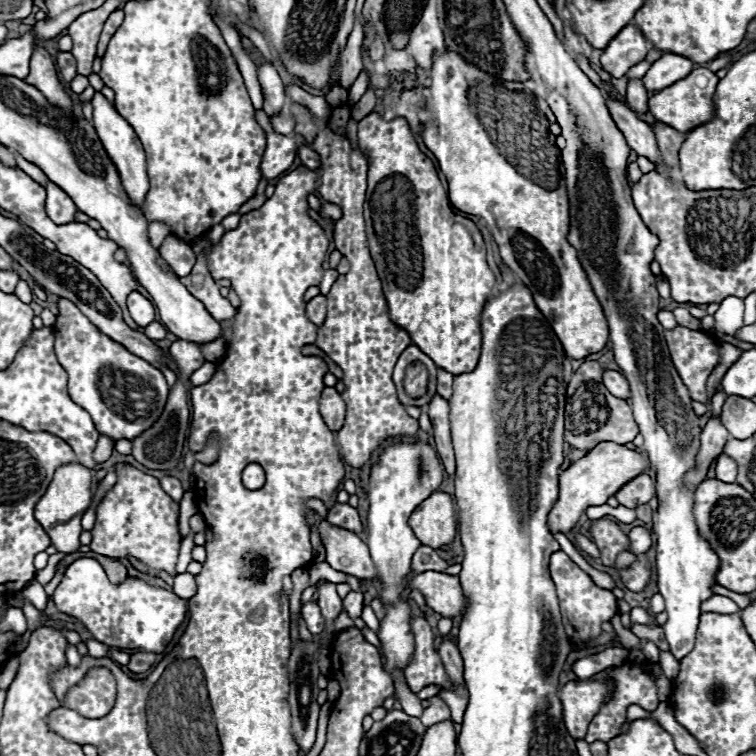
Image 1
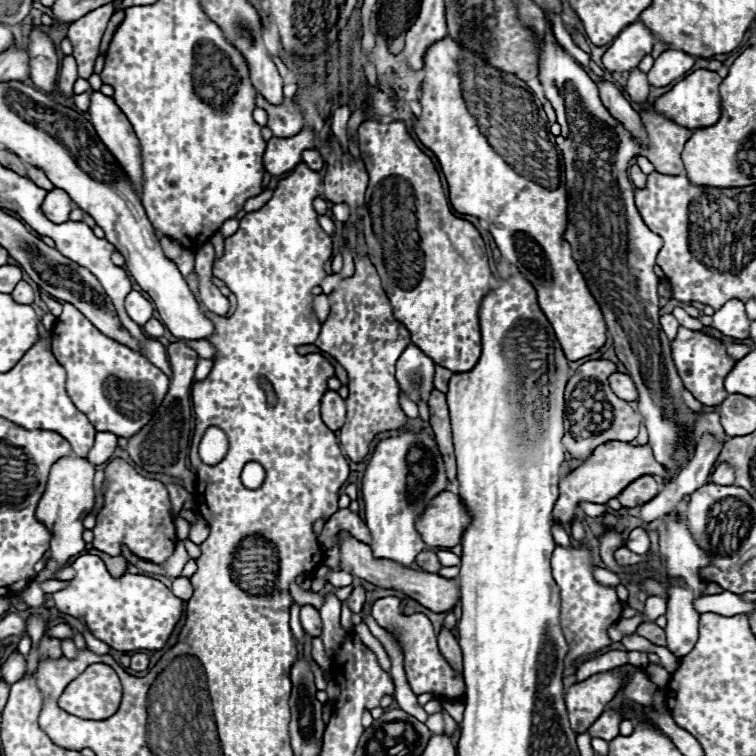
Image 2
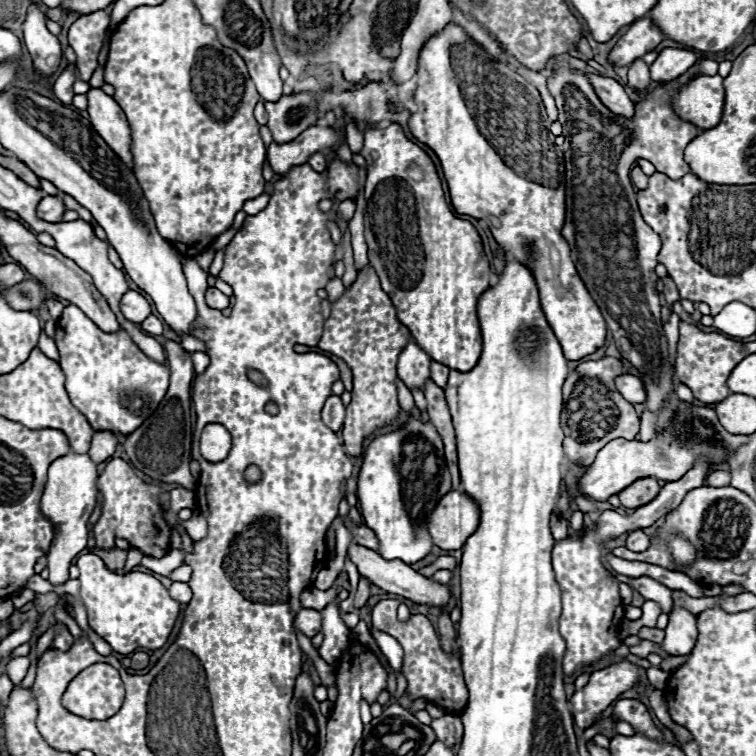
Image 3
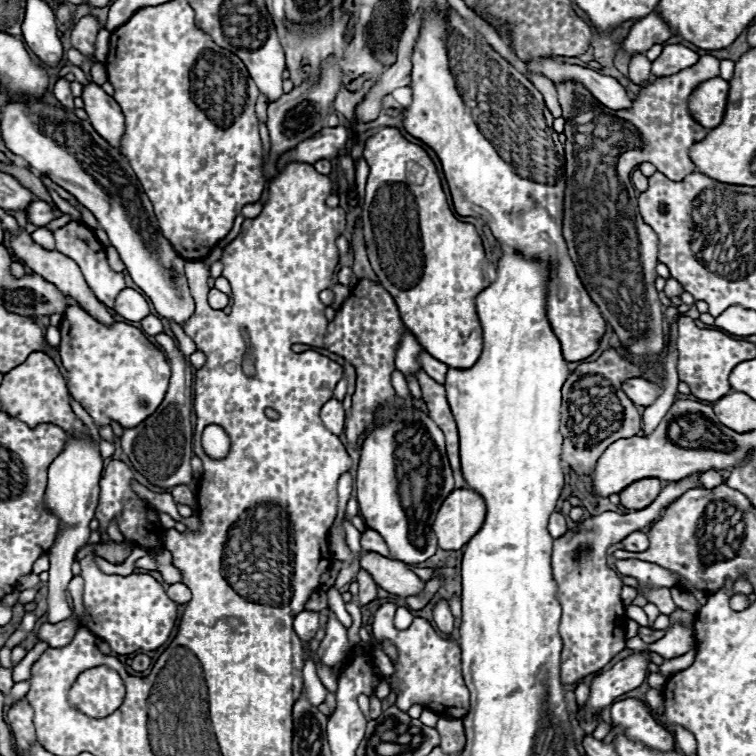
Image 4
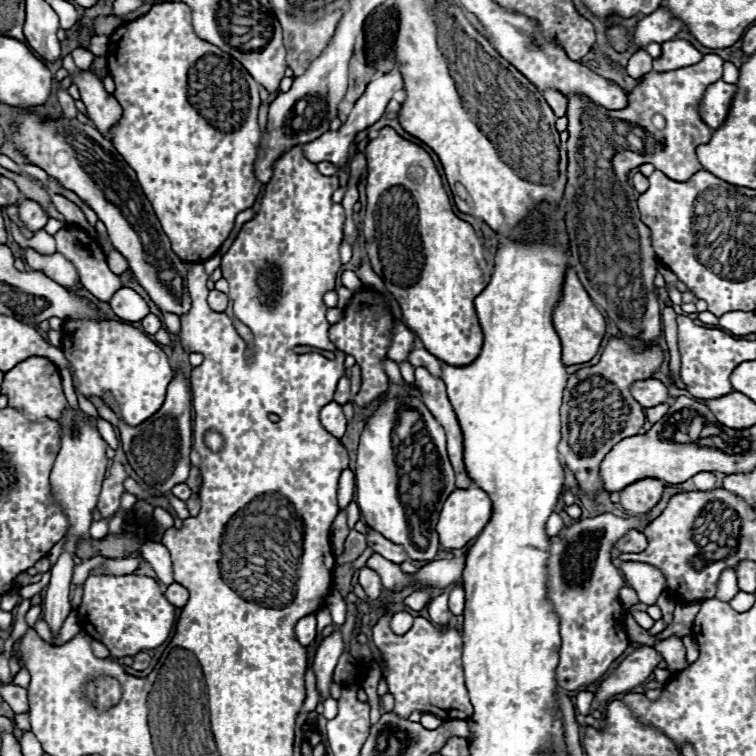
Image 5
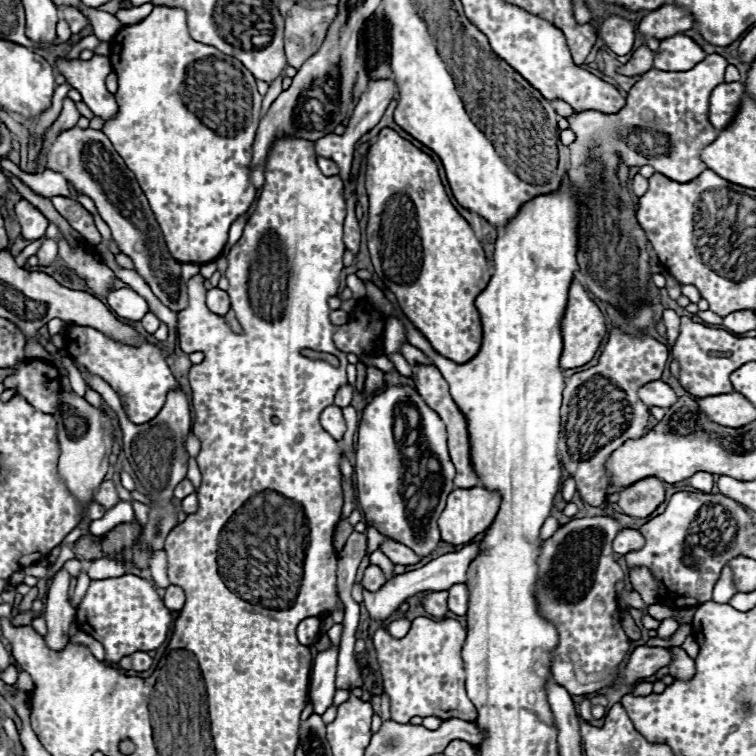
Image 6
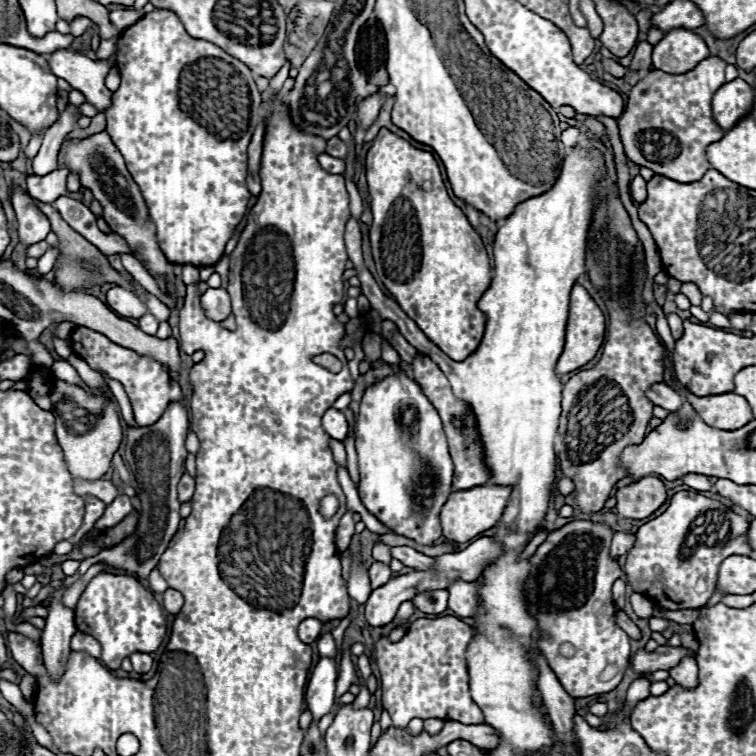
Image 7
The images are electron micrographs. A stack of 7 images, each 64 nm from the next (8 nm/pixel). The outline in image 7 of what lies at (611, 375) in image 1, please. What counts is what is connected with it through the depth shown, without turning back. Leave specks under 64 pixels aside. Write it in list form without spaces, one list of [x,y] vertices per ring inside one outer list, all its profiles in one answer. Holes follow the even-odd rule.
[[[654,384],[648,392],[646,392],[646,398],[650,400],[650,402],[654,402],[654,406],[662,406],[662,408],[666,408],[668,412],[676,412],[680,406],[682,406],[682,398],[680,398],[680,394],[674,390],[674,388],[670,388],[668,384]]]

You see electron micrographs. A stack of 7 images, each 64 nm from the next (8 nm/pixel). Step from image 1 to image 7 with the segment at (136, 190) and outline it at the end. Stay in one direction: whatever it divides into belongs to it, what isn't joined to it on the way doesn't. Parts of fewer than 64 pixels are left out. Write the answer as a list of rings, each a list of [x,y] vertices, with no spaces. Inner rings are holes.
[[[60,48],[48,62],[52,74],[64,78],[72,88],[80,90],[86,96],[86,102],[92,104],[98,112],[106,112],[110,108],[112,92],[104,86],[104,78],[112,66],[106,60],[94,62],[84,54]]]

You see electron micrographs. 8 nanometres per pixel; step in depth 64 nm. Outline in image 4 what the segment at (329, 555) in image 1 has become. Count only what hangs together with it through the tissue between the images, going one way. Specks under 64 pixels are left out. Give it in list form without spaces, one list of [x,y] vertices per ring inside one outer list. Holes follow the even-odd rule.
[[[362,550],[360,568],[370,572],[374,582],[390,594],[398,596],[418,596],[424,590],[424,580],[420,580],[404,562],[388,560],[386,556],[378,556],[376,552]]]

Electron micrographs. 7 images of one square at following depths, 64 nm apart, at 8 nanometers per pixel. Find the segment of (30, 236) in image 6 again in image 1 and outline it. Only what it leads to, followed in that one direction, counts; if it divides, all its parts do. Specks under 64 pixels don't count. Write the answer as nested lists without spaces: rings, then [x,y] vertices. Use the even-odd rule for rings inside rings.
[[[46,182],[46,212],[48,216],[56,222],[56,224],[70,224],[76,220],[76,204],[70,200],[70,196],[66,196],[66,192],[62,192],[54,182]]]

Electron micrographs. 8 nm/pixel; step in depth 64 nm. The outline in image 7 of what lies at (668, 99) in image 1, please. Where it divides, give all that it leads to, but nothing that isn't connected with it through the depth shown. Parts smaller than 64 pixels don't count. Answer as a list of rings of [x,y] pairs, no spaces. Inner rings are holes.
[[[736,78],[716,90],[712,98],[712,116],[722,130],[730,130],[744,118],[754,104],[754,90],[744,80]]]

